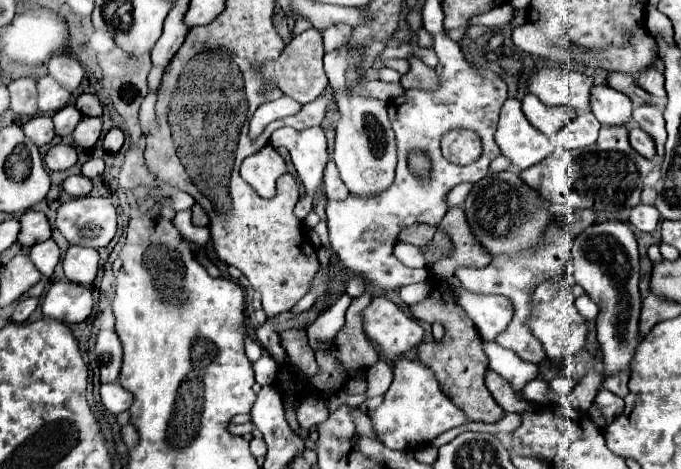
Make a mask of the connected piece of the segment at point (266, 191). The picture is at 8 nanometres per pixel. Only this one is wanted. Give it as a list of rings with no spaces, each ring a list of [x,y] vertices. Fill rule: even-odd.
[[[266,144],[262,150],[242,162],[240,174],[258,192],[258,196],[272,198],[276,180],[286,174],[286,164],[282,156],[270,144]]]

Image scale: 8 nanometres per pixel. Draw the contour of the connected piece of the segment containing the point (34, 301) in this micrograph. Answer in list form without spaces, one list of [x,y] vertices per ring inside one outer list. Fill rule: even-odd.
[[[24,298],[24,300],[20,300],[16,310],[14,310],[14,314],[12,314],[12,320],[18,322],[18,324],[24,322],[36,310],[36,306],[38,306],[38,298]]]

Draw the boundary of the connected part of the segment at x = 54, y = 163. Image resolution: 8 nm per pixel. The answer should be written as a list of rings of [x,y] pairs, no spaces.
[[[56,144],[44,156],[44,164],[48,170],[68,170],[76,164],[76,160],[76,148],[70,144]]]

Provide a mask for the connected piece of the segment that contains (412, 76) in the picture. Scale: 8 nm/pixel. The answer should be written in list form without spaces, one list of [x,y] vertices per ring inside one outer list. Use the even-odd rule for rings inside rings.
[[[410,56],[410,72],[402,76],[400,84],[410,90],[410,88],[422,88],[422,90],[436,90],[438,88],[438,78],[434,74],[434,68],[426,66],[422,60]]]

